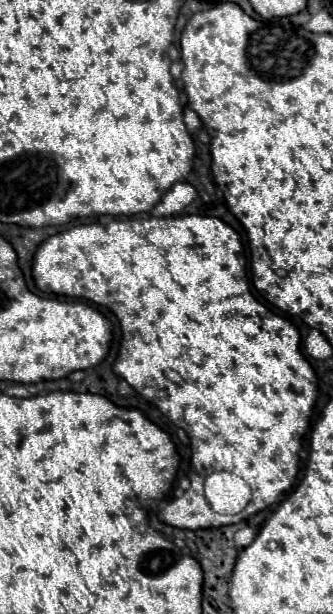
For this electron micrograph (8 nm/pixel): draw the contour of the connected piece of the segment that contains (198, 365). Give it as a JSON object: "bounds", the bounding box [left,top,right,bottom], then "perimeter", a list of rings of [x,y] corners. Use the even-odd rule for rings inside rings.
{"bounds":[33,215,317,529],"perimeter":[[[177,215],[177,217],[133,217],[133,219],[113,220],[109,225],[99,225],[99,223],[91,223],[91,225],[79,225],[73,227],[69,231],[57,233],[53,237],[49,237],[47,241],[43,241],[33,257],[33,281],[37,285],[39,291],[47,291],[51,295],[65,295],[65,297],[75,297],[75,299],[85,299],[85,301],[93,301],[95,305],[107,307],[111,313],[115,313],[115,317],[119,319],[121,325],[121,347],[119,347],[119,355],[113,363],[113,373],[121,379],[125,379],[145,401],[153,403],[175,427],[183,429],[187,433],[187,437],[191,439],[191,473],[193,473],[193,481],[189,485],[189,489],[179,497],[168,501],[163,509],[159,509],[157,517],[161,523],[173,525],[177,529],[209,529],[209,527],[221,527],[221,525],[233,525],[239,521],[245,521],[249,515],[263,511],[267,507],[271,507],[273,503],[279,503],[287,497],[287,493],[293,487],[293,479],[297,475],[299,469],[299,459],[297,459],[297,451],[301,449],[301,437],[309,425],[309,417],[311,417],[311,409],[315,405],[317,399],[317,379],[315,373],[309,365],[309,361],[305,359],[303,351],[301,351],[301,339],[299,339],[299,331],[281,315],[271,313],[271,309],[267,309],[265,305],[261,305],[249,291],[249,279],[247,279],[247,261],[243,255],[243,245],[239,235],[221,219],[217,217],[201,217],[201,215]],[[213,471],[233,471],[235,475],[243,477],[251,491],[253,497],[249,501],[249,505],[239,513],[239,515],[219,515],[215,513],[203,495],[203,481],[207,475],[211,475]]]}

